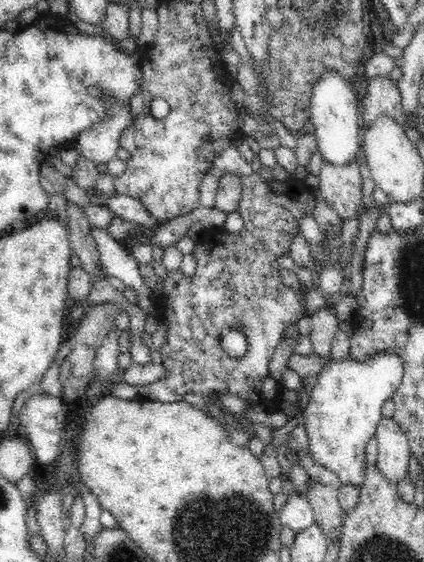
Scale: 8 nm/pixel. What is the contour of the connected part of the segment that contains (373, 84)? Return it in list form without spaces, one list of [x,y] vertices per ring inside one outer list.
[[[390,76],[368,79],[366,94],[364,95],[361,126],[368,128],[378,116],[389,116],[394,122],[404,124],[402,97],[397,84]]]

